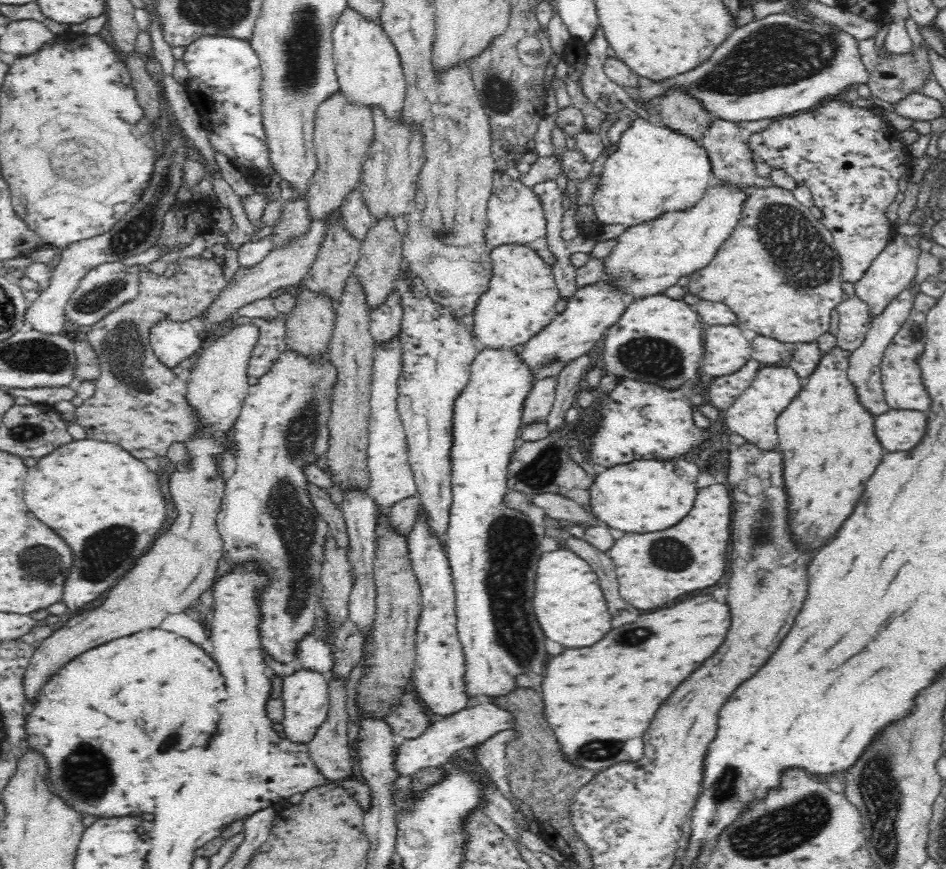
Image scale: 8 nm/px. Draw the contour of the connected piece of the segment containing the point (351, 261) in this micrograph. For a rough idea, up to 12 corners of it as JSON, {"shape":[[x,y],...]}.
{"shape":[[342,218],[328,230],[303,290],[332,307],[361,256]]}

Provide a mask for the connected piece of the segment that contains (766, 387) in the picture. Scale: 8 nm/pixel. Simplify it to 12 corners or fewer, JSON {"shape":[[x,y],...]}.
{"shape":[[792,368],[761,369],[724,422],[762,450],[776,420],[801,388]]}

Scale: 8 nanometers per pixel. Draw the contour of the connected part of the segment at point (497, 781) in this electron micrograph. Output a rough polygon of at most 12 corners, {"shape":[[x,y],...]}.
{"shape":[[502,730],[478,744],[478,762],[512,804],[505,746],[517,739]]}

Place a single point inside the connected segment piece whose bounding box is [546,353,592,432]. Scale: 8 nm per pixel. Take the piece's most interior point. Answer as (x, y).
(573, 372)

